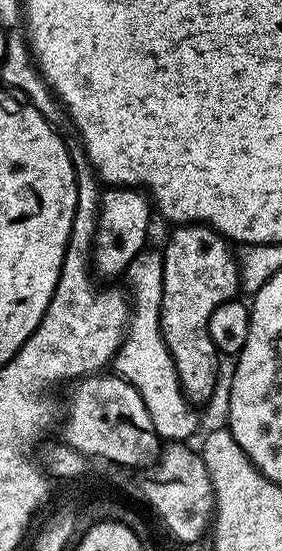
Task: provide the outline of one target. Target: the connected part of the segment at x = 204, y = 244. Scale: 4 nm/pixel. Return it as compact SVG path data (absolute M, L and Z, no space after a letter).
M181 225L170 231L171 238L161 249L163 298L159 308L159 326L163 332L163 342L171 352L184 397L192 406L206 406L215 386L221 381L221 354L215 348L213 339L209 339L209 315L213 315L221 303L236 300L241 289L239 262L232 242L210 225Z

